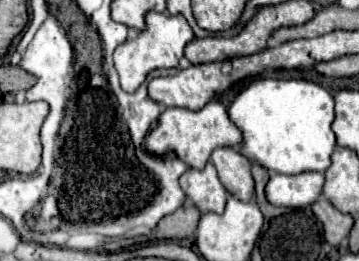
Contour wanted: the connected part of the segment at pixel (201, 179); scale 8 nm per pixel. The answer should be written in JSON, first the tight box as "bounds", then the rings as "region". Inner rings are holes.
{"bounds":[180,162,228,214],"region":[[[208,162],[204,170],[190,168],[180,178],[180,186],[186,192],[186,196],[198,206],[198,210],[202,214],[206,214],[206,212],[222,214],[222,210],[226,206],[228,192],[222,186],[212,162]]]}

